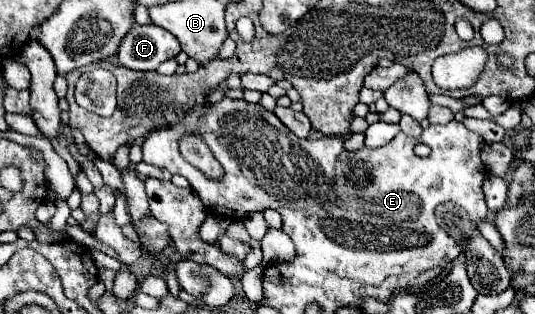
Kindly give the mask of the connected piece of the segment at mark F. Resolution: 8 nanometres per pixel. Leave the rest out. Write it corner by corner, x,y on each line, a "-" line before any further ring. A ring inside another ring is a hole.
134,25
124,37
118,59
124,67
136,71
154,71
162,61
180,53
178,39
158,25

